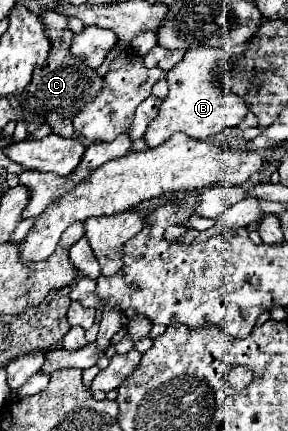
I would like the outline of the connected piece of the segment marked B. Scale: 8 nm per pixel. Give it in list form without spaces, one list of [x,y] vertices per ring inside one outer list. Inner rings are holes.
[[[199,46],[188,50],[178,66],[174,66],[166,82],[170,86],[168,98],[162,102],[158,116],[150,122],[144,140],[148,148],[156,148],[166,142],[174,132],[184,132],[194,140],[206,140],[222,132],[224,128],[238,126],[242,118],[250,112],[242,96],[234,96],[218,84],[218,64],[224,60],[224,50],[213,50],[210,46]]]

